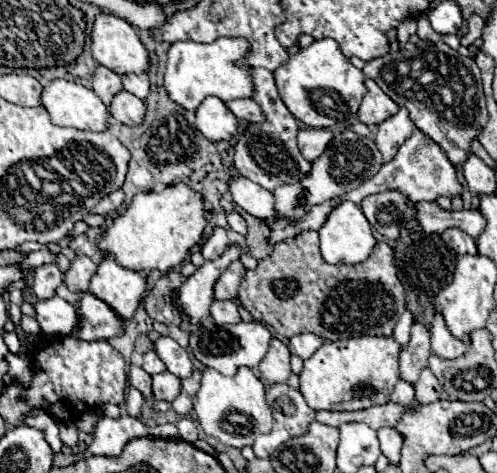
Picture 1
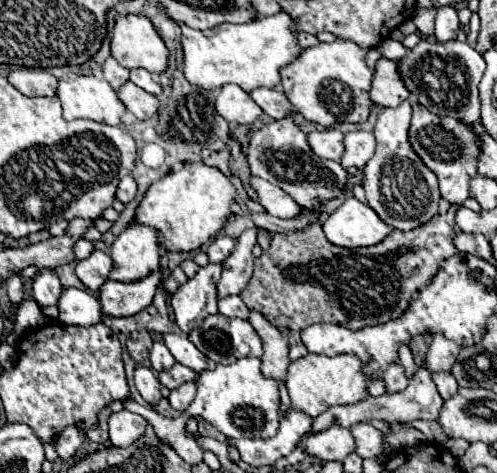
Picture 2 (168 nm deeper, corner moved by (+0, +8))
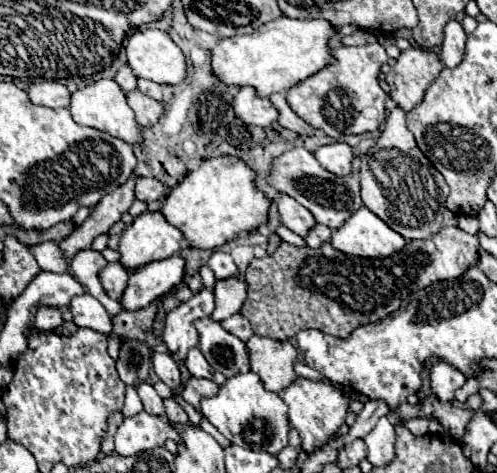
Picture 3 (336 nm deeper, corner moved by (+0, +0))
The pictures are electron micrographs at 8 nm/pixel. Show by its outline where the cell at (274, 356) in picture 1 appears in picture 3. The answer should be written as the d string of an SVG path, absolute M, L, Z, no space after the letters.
M252 336L248 342L246 342L246 348L250 352L250 370L256 372L262 382L264 382L264 388L268 388L270 392L282 392L284 388L288 388L288 384L292 384L298 376L294 372L294 362L296 362L296 350L294 346L284 340L272 340L272 338L262 338L262 336Z

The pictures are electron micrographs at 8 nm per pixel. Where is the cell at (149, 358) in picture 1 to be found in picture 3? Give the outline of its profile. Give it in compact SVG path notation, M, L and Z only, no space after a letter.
M154 352L152 354L154 360L154 372L156 376L170 388L180 388L180 370L178 364L164 352Z

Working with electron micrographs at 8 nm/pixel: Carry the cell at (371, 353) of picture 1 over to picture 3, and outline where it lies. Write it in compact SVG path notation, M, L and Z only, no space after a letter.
M296 378L286 390L280 392L280 398L288 404L288 422L292 428L298 430L302 450L308 454L314 452L316 448L322 448L326 440L336 436L338 428L344 424L350 402L348 396L342 390L336 390L332 384L312 382L306 378Z

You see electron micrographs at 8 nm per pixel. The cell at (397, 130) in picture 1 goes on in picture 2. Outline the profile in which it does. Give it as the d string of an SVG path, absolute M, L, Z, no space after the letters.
M408 100L404 104L400 104L398 108L382 108L382 112L378 114L378 122L374 126L374 136L376 136L378 146L376 146L374 156L368 160L368 164L364 168L364 190L366 190L368 206L388 226L398 228L398 230L412 230L412 228L418 228L420 224L428 222L434 214L438 214L438 200L440 200L436 176L420 162L420 158L414 154L414 150L408 142L410 118L412 118L412 104Z

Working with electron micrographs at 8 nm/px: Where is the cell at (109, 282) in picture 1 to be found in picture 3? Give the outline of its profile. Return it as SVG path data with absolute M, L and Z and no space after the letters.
M144 212L122 232L120 262L124 268L134 270L142 264L170 258L182 248L182 232L168 224L162 212Z

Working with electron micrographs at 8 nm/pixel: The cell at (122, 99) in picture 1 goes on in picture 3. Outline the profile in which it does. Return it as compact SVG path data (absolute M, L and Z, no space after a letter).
M132 90L126 94L128 96L128 104L136 114L136 122L146 128L146 126L154 126L158 122L158 118L164 112L162 102L156 102L154 98L142 94L140 90Z

